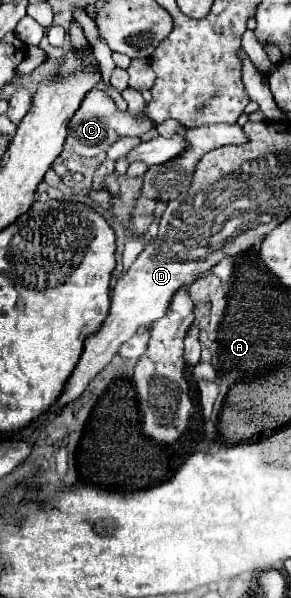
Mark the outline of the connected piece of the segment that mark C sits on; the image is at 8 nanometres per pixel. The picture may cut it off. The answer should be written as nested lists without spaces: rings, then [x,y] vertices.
[[[91,89],[81,107],[77,109],[75,117],[69,121],[69,133],[65,139],[65,149],[81,155],[81,157],[95,157],[103,151],[107,151],[111,147],[111,143],[115,143],[119,137],[141,137],[143,133],[147,133],[153,127],[153,123],[149,119],[133,119],[129,111],[119,111],[117,105],[113,103],[113,99],[105,97],[105,93],[101,89]]]

